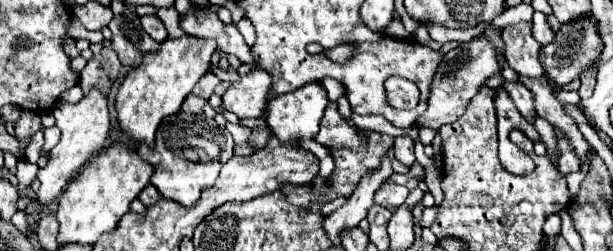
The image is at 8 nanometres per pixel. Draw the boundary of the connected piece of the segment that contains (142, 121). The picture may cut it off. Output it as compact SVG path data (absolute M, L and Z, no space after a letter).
M184 35L180 39L168 39L160 43L160 49L146 53L142 63L128 71L118 95L116 95L116 111L120 127L134 137L136 141L144 141L150 147L154 145L154 133L160 121L172 113L176 113L186 99L186 95L194 89L198 79L208 73L210 57L216 51L216 41L198 39L192 35Z

